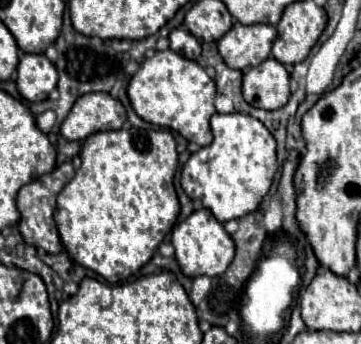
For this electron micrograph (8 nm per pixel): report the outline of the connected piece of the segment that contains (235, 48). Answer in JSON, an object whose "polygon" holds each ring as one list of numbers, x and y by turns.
{"polygon":[[234,24,226,36,218,40,218,52,228,68,246,70,258,66,270,56,272,42,276,38,276,28,270,24]]}

